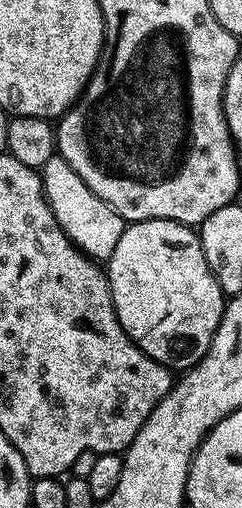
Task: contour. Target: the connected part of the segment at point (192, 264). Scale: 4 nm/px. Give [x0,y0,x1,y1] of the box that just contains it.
[105,219,225,366]

